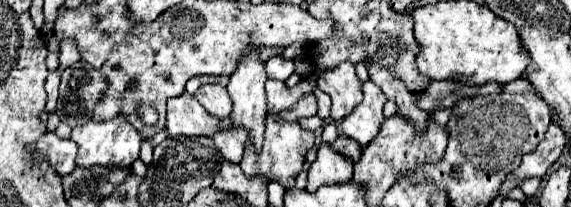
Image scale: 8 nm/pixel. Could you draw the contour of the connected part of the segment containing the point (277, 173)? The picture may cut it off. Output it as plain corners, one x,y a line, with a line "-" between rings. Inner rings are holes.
268,112
266,114
266,132
264,132
264,144
262,150
252,150
252,142
246,142
244,146
244,158
240,162
246,176
264,174
266,180
278,180
286,190
294,188
294,176
302,170
306,152
314,146
314,132
302,130
298,122
284,122
278,114

